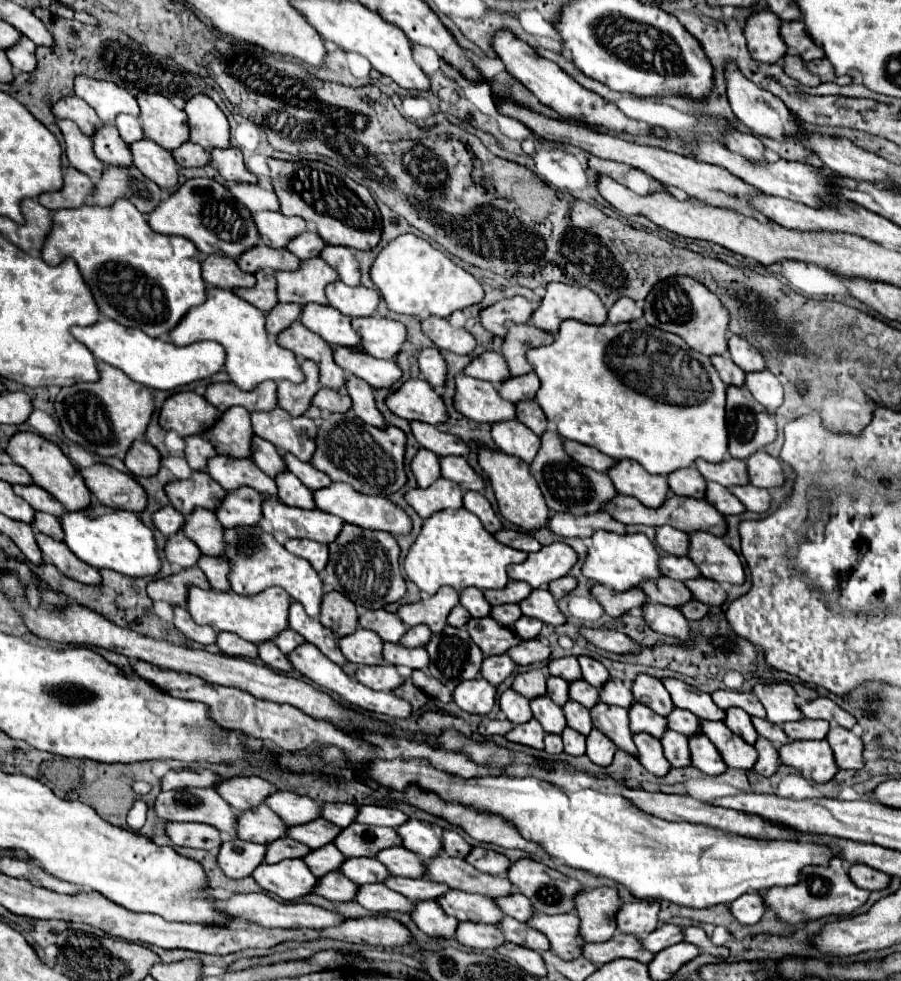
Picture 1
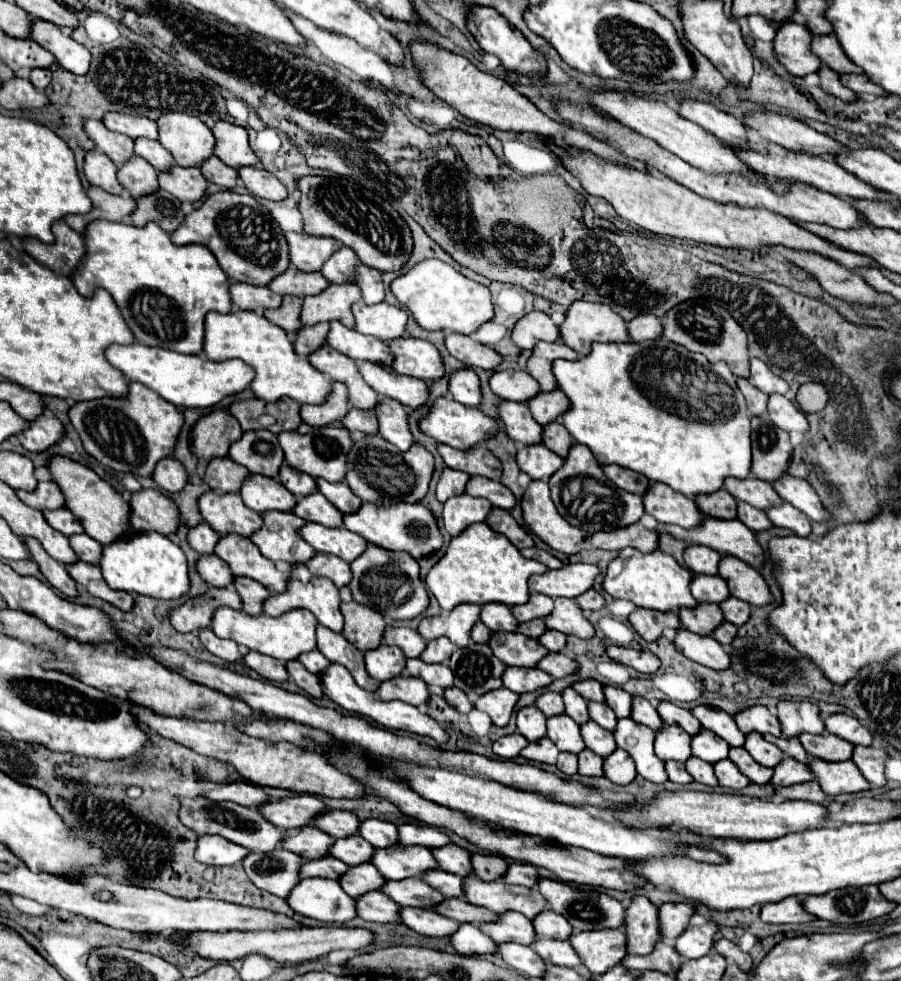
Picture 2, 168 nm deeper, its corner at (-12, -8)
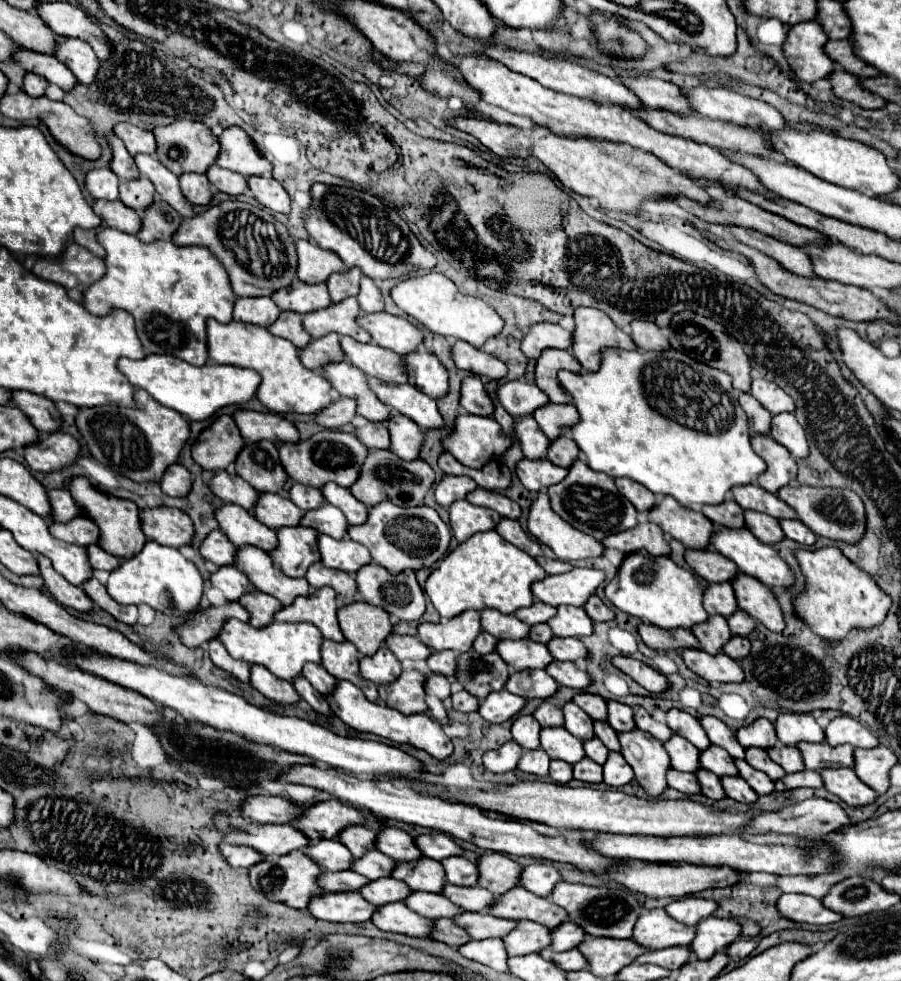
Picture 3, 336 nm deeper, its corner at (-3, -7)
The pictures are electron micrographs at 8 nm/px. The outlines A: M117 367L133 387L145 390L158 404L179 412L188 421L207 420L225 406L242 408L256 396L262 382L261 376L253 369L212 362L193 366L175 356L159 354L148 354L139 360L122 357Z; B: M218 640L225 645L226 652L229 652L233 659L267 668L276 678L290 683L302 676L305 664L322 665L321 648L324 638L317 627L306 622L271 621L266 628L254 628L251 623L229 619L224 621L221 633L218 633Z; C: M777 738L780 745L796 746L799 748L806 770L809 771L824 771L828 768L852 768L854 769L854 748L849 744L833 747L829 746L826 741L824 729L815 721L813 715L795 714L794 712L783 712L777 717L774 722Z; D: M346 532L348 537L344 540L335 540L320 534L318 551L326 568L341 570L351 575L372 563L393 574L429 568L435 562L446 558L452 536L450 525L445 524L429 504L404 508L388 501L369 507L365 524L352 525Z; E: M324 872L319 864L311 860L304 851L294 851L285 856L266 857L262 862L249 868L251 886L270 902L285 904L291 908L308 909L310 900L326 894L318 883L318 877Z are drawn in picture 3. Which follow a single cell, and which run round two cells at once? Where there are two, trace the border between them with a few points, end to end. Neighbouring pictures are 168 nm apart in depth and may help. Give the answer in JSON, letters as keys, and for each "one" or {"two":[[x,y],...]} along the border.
{"A":"one","B":"one","C":{"two":[[825,741],[801,741],[796,746]]},"D":{"two":[[347,537],[362,544],[368,550],[373,562]]},"E":"one"}

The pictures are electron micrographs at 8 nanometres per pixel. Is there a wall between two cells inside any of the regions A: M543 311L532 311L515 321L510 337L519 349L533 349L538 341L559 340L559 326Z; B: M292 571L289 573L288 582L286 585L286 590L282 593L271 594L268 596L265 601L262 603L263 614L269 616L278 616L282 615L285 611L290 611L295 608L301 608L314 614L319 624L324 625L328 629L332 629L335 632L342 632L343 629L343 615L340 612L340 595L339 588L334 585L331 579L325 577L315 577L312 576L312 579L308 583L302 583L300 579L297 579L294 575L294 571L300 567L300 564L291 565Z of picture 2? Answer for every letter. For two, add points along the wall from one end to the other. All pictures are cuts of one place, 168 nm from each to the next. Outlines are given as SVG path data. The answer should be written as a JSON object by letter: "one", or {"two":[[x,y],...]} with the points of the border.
{"A":"one","B":"one"}

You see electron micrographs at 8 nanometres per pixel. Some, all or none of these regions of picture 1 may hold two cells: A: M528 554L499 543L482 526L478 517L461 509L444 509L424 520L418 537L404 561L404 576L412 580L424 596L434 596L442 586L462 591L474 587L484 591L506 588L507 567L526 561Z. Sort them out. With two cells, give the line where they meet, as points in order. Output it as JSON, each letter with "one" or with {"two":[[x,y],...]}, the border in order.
{"A":"one"}

